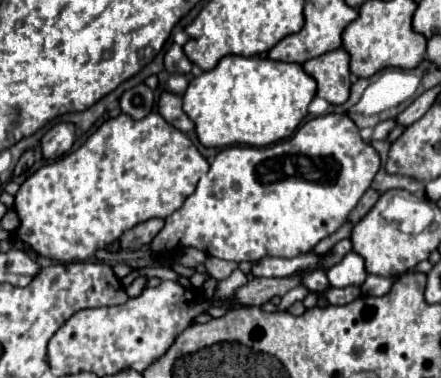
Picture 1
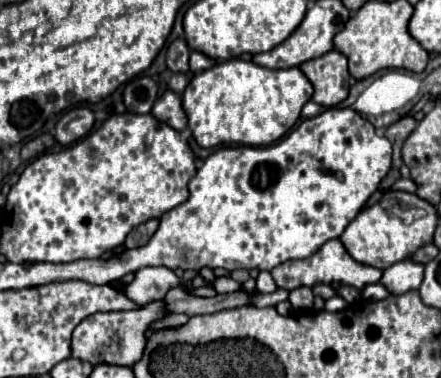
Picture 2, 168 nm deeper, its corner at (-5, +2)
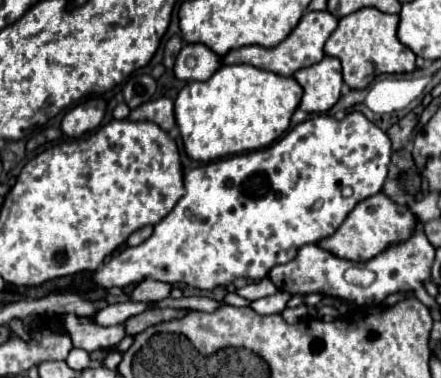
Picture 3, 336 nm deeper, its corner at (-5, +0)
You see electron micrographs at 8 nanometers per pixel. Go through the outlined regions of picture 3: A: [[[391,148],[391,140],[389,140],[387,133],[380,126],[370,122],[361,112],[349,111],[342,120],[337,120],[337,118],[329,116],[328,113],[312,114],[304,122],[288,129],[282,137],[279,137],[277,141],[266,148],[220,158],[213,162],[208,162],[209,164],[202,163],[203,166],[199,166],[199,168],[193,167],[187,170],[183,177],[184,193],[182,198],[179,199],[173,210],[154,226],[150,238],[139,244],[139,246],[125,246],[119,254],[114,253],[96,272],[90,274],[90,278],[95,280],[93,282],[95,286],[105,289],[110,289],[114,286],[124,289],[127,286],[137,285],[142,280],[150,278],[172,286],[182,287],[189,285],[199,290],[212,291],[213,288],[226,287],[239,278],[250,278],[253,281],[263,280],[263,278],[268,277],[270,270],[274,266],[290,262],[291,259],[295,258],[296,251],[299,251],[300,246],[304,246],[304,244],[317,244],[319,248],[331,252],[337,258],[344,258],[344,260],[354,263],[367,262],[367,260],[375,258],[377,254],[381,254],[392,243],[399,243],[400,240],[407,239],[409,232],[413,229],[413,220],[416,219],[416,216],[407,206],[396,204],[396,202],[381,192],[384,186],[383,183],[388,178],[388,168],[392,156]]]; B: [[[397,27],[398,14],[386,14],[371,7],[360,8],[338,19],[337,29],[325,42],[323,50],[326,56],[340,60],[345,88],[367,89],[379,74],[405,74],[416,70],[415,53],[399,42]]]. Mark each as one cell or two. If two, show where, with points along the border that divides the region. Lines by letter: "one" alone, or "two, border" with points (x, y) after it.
A: two, border (380, 191), (362, 199), (332, 233), (316, 243)
B: one

